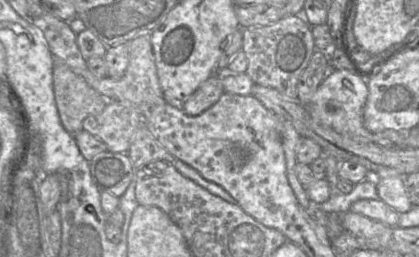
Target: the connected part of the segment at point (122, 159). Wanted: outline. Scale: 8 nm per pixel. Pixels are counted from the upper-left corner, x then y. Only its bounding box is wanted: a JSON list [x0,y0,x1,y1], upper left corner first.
[89,151,136,198]

